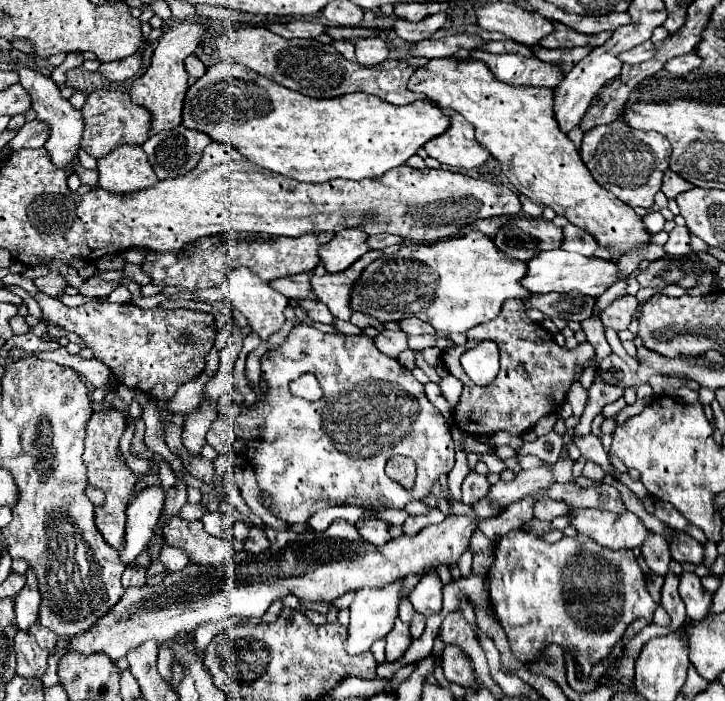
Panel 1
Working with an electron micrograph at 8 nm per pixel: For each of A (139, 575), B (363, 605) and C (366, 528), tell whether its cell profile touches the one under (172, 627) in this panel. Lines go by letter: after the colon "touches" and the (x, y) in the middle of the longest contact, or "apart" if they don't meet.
A: touches (136, 586)
B: touches (380, 586)
C: touches (366, 540)

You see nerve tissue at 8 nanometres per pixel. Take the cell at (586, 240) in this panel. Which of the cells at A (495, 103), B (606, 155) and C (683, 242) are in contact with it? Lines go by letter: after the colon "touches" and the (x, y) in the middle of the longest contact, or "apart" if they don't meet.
A: touches (585, 230)
B: apart
C: apart

